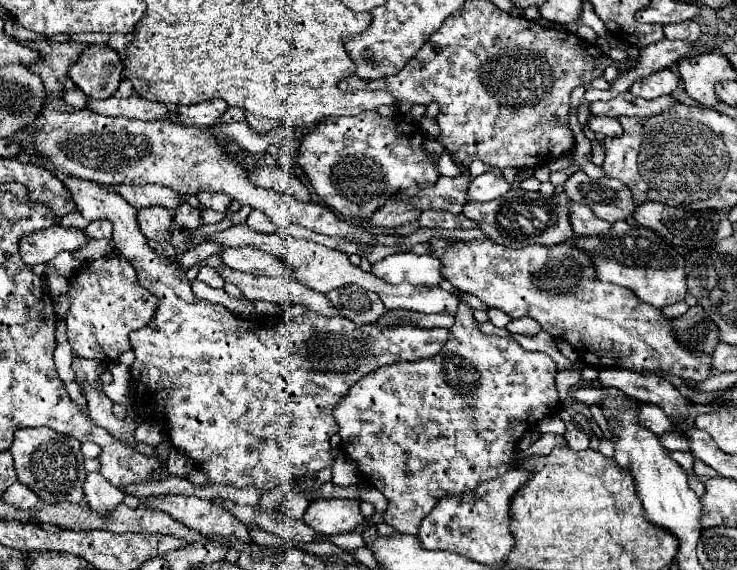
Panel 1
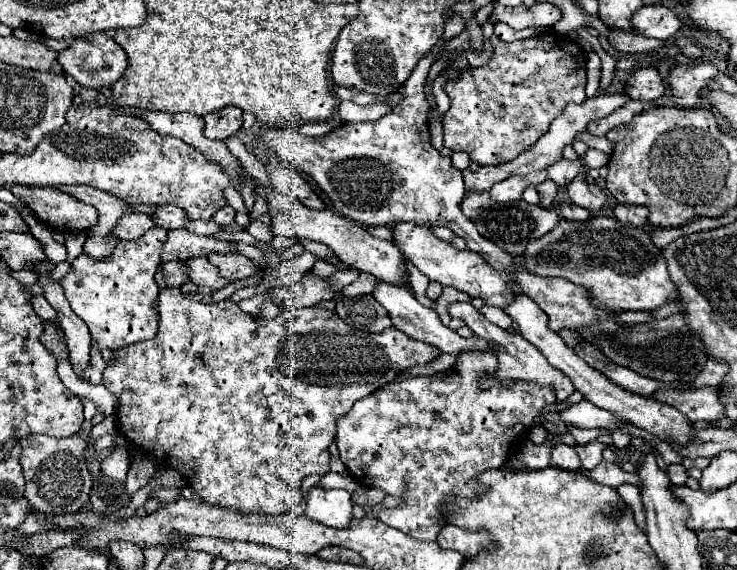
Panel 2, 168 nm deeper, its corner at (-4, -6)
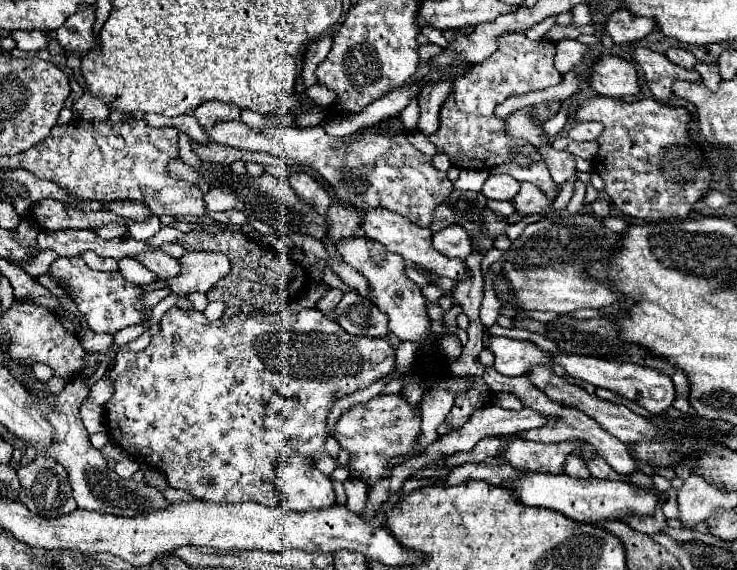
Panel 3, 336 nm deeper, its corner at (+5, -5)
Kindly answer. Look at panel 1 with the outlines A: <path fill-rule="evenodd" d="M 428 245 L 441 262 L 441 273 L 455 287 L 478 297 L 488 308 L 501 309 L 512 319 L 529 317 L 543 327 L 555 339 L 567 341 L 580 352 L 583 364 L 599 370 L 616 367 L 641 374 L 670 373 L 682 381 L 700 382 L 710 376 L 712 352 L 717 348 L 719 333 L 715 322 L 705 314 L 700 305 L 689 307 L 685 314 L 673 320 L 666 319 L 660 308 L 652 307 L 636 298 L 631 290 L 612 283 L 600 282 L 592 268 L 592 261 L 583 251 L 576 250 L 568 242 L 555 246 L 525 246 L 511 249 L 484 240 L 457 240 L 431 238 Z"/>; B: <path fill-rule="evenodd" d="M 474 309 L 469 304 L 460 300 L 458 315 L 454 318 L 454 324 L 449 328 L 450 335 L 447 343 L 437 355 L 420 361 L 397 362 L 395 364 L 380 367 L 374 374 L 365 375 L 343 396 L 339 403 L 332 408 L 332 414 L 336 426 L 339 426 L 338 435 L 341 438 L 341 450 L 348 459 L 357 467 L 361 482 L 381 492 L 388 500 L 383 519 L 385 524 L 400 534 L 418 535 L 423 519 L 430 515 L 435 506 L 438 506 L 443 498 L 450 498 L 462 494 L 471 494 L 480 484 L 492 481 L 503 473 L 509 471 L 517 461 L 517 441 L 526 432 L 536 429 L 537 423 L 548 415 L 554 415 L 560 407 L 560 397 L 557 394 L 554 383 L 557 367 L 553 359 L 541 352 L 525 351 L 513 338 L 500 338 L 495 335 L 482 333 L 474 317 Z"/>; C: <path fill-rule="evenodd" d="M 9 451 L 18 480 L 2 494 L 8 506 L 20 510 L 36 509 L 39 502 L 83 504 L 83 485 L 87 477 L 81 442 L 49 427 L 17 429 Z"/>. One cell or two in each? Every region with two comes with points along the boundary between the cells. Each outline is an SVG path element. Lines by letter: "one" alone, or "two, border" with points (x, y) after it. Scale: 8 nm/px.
A: two, border (671, 320), (671, 336), (680, 345), (693, 353), (708, 353), (711, 355)
B: one
C: two, border (17, 480), (26, 485), (40, 501)

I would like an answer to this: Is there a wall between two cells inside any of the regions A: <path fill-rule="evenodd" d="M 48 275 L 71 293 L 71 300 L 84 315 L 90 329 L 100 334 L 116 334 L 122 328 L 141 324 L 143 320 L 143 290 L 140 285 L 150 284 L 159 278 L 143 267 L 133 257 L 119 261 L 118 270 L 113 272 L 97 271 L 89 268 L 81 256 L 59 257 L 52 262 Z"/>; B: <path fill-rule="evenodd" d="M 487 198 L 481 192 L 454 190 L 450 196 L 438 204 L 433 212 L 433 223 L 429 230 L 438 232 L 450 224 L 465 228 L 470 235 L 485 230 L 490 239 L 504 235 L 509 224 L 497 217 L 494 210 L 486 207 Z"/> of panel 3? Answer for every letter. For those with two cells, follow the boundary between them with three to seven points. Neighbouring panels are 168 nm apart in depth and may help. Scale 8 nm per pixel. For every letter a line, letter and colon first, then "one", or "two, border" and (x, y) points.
A: two, border (119, 270), (127, 280), (139, 285)
B: one

